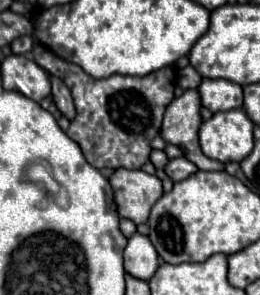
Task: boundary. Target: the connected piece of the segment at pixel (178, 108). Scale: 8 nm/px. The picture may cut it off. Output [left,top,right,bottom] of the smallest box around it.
[160,89,224,171]

